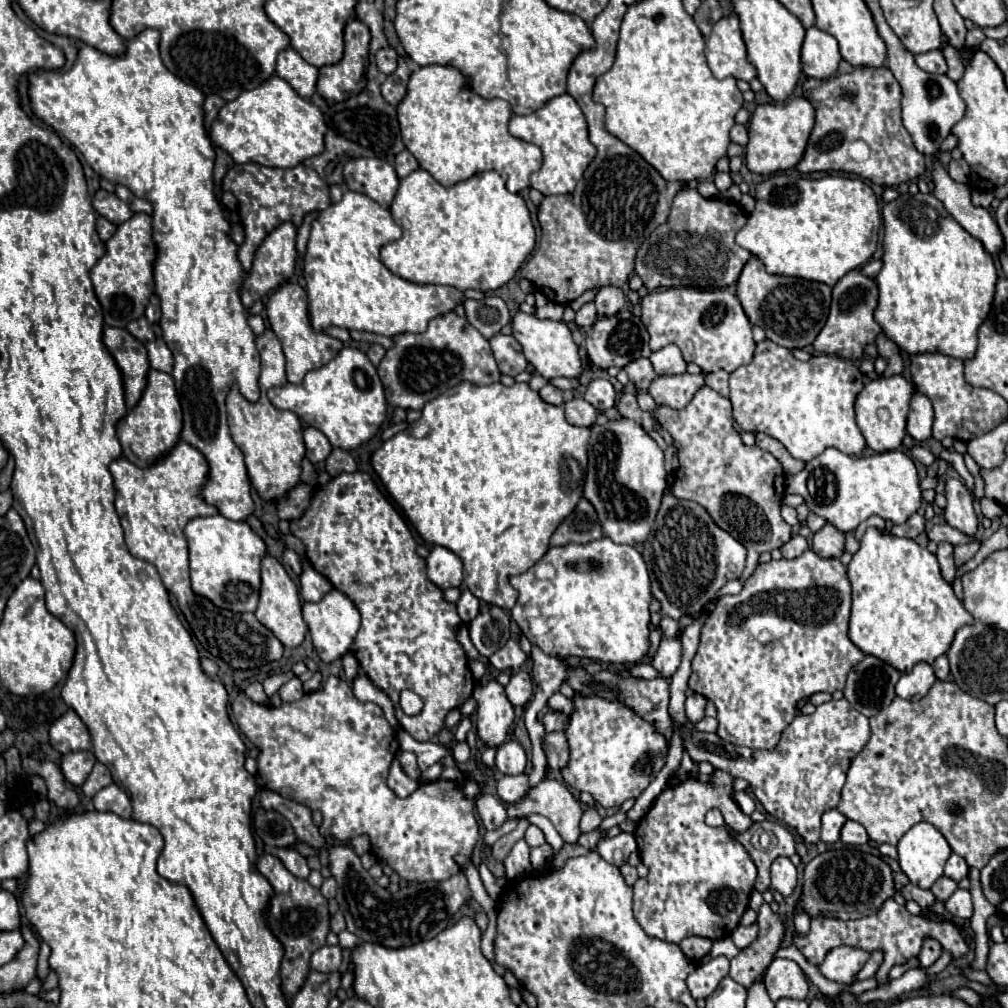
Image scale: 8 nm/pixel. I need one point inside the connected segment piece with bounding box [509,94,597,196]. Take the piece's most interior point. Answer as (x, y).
(559, 128)

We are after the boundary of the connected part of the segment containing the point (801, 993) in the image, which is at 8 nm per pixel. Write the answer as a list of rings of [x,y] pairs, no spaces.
[[[775,958],[765,974],[765,988],[773,1002],[781,998],[793,998],[793,1000],[805,1000],[809,982],[803,974],[803,970],[787,958]]]

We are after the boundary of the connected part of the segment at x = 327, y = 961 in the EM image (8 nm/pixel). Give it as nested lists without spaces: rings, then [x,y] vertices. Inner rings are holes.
[[[323,946],[311,956],[311,968],[317,972],[337,972],[343,960],[341,946]]]

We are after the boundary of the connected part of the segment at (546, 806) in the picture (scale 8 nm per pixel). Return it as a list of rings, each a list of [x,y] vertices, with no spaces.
[[[545,778],[529,790],[525,798],[507,806],[507,818],[523,818],[529,814],[541,814],[553,822],[561,838],[575,844],[581,836],[579,820],[583,816],[581,802],[559,780]]]

